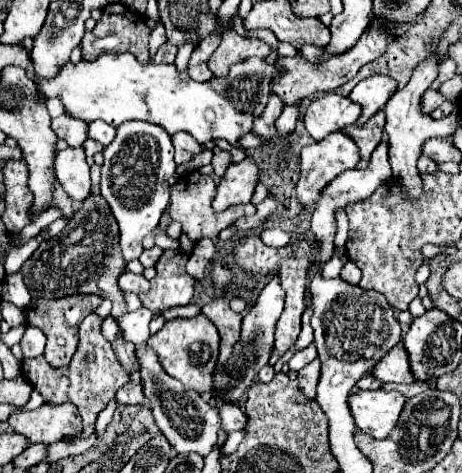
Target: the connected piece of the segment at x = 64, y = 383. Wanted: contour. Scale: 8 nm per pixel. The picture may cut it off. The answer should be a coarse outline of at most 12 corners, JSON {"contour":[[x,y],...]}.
{"contour":[[98,314],[82,320],[64,368],[42,356],[22,376],[50,404],[72,402],[94,432],[96,416],[130,380],[102,336]]}

